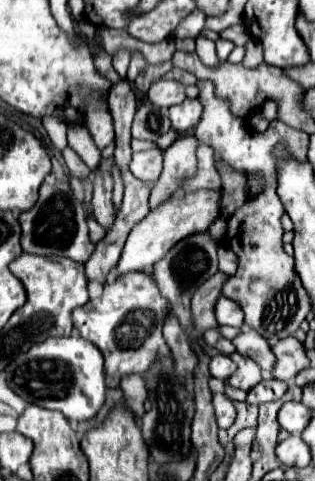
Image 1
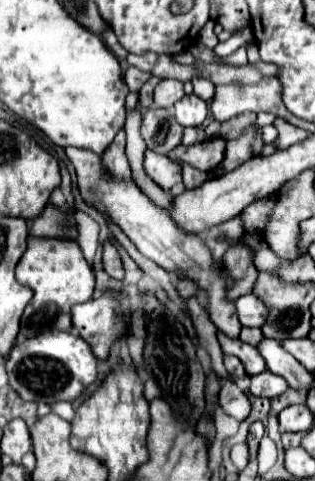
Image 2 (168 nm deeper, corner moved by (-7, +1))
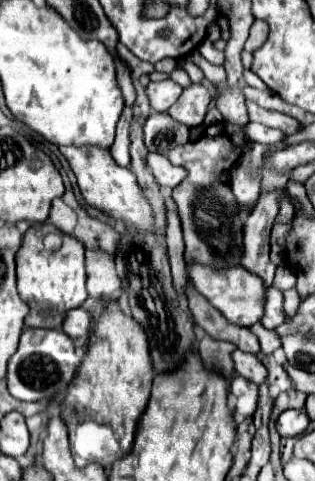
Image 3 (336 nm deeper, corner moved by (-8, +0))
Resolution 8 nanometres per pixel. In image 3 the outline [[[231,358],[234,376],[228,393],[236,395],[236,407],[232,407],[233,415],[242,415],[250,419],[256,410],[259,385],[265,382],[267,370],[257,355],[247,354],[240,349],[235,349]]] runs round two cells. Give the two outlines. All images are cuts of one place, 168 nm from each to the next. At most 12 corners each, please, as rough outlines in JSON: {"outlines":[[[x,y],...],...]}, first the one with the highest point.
{"outlines":[[[235,349],[231,354],[234,375],[258,386],[267,370],[257,355]],[[234,375],[228,393],[236,395],[233,415],[250,419],[259,386]]]}

